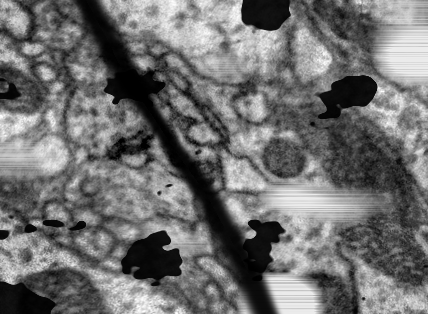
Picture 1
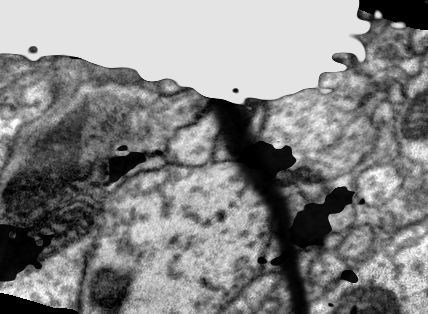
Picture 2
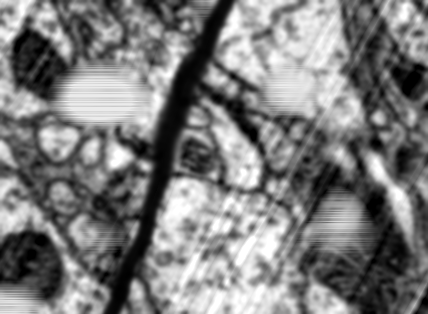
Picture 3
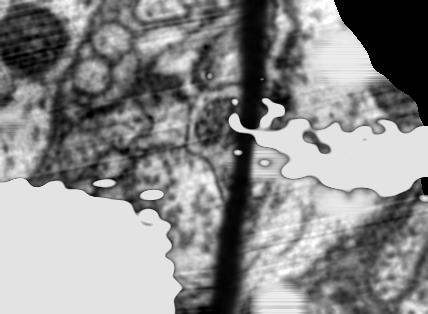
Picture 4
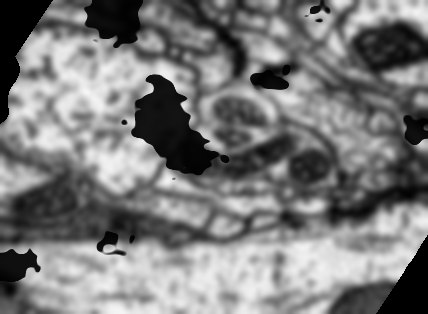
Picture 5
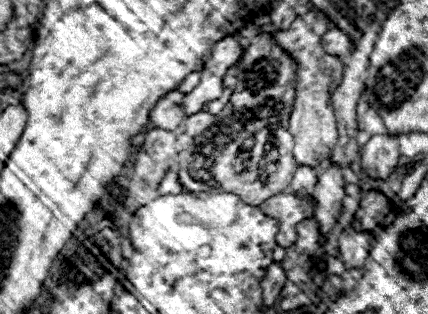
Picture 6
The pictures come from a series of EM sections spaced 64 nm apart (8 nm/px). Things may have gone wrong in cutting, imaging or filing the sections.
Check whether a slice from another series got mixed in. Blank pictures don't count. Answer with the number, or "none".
none

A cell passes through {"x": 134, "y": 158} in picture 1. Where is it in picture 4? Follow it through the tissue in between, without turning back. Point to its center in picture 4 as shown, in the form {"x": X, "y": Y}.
{"x": 187, "y": 87}

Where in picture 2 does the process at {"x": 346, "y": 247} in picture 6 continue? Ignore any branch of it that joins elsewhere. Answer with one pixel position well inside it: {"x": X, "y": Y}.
{"x": 328, "y": 267}

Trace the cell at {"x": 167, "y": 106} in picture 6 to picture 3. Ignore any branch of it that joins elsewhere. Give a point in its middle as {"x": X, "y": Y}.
{"x": 249, "y": 99}

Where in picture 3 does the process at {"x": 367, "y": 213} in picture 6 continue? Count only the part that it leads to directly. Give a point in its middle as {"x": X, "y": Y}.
{"x": 65, "y": 204}

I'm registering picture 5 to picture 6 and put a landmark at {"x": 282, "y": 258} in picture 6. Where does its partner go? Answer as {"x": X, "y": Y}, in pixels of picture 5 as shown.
{"x": 167, "y": 44}

